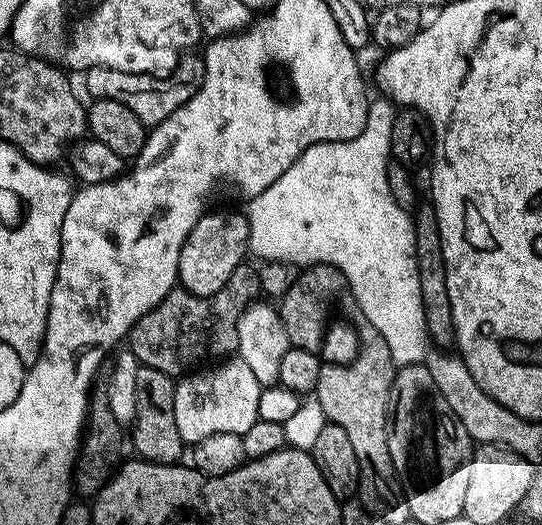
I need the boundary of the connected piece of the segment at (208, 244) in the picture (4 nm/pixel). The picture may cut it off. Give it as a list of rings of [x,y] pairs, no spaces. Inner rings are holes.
[[[208,211],[203,218],[189,231],[185,243],[181,247],[181,259],[179,260],[178,284],[195,297],[209,297],[225,283],[229,283],[229,275],[237,271],[237,267],[244,264],[248,256],[249,227],[246,216],[239,213],[215,213],[219,211]]]

